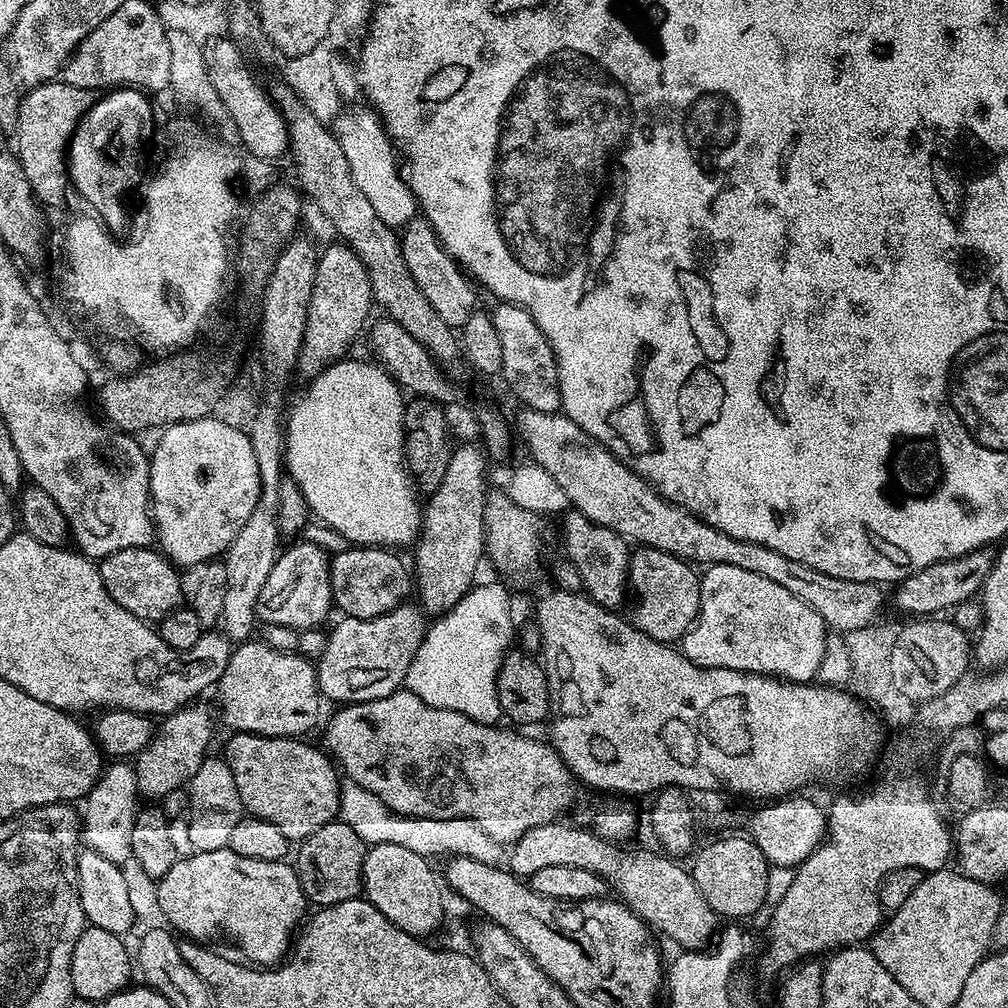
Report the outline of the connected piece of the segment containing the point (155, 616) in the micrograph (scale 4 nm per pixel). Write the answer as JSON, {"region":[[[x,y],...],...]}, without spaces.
{"region":[[[155,547],[127,548],[103,557],[98,567],[102,574],[102,582],[122,610],[130,610],[140,620],[159,622],[166,614],[181,607],[180,576],[175,564]]]}

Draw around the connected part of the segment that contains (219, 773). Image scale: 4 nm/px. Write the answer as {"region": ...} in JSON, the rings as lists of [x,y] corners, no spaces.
{"region":[[[223,758],[212,759],[204,759],[202,766],[198,766],[198,774],[194,774],[194,778],[186,785],[186,821],[188,820],[188,840],[192,843],[192,852],[209,852],[228,847],[234,826],[238,826],[238,822],[246,815],[242,798],[238,798],[234,774],[230,774],[230,766]]]}

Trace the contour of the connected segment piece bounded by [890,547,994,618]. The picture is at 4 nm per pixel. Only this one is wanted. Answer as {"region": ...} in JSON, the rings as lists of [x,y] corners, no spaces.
{"region":[[[986,547],[967,552],[958,558],[934,562],[899,581],[895,585],[896,593],[893,596],[891,593],[891,603],[893,600],[897,610],[905,612],[905,617],[908,618],[932,618],[937,614],[947,613],[960,603],[973,599],[983,589],[992,569],[993,559],[993,549]]]}

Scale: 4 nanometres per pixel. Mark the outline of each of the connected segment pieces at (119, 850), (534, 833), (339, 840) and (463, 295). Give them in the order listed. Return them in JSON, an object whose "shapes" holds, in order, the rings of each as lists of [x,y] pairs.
{"shapes":[[[[112,762],[103,769],[100,779],[89,790],[82,808],[82,840],[87,848],[110,858],[110,862],[124,866],[132,860],[130,834],[136,825],[138,793],[136,790],[136,770],[128,762]]],[[[564,822],[534,826],[534,830],[526,830],[526,834],[522,834],[522,838],[511,845],[510,871],[513,876],[527,878],[538,874],[538,870],[546,870],[546,866],[590,870],[609,889],[614,888],[617,892],[615,895],[649,928],[661,937],[669,936],[677,944],[677,949],[704,950],[713,943],[718,932],[718,917],[714,910],[710,910],[710,902],[702,898],[691,871],[685,865],[684,868],[680,865],[683,863],[659,851],[627,856],[616,849],[619,847],[615,843],[609,842],[595,831],[587,832],[584,828],[571,828],[568,824],[560,823]]],[[[331,820],[326,826],[314,830],[314,834],[299,841],[297,848],[300,849],[296,852],[294,867],[309,905],[328,908],[331,904],[354,900],[361,895],[366,845],[343,820]]],[[[413,219],[405,226],[400,237],[407,269],[410,270],[411,277],[418,283],[419,290],[434,306],[434,310],[438,310],[438,318],[442,318],[442,322],[446,322],[448,327],[453,330],[463,328],[466,318],[470,318],[470,314],[477,311],[478,308],[477,291],[468,282],[469,277],[445,250],[437,238],[436,231],[427,220]]]]}

